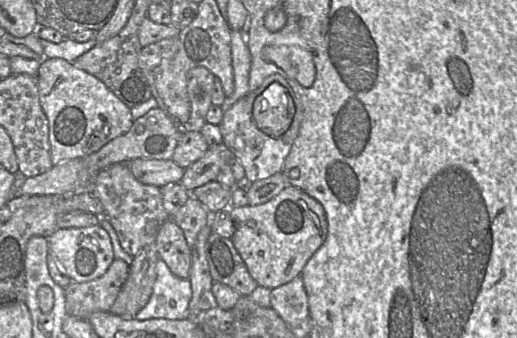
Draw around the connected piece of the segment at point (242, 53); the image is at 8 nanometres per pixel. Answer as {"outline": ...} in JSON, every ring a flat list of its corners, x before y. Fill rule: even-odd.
{"outline":[[232,31,231,56,234,74,234,92,231,96,226,97,221,105,223,111,229,109,233,103,249,92,251,54,247,46,246,35,243,31]]}

